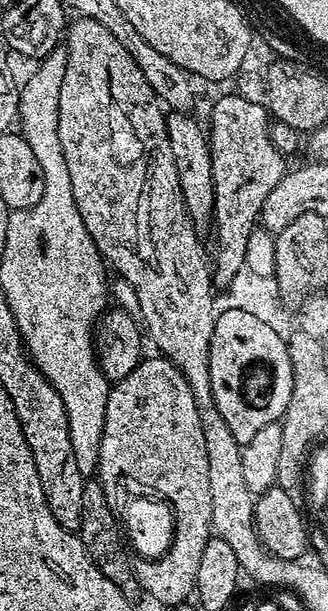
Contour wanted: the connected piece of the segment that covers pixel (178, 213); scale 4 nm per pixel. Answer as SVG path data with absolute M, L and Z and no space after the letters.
M76 17L73 20L73 23L71 20L66 27L68 60L66 61L62 89L58 93L58 141L62 141L62 153L66 153L66 169L70 169L70 189L74 189L74 201L78 205L78 213L82 213L82 221L86 225L94 245L104 256L107 266L113 272L116 270L136 290L136 303L140 306L141 315L139 318L142 320L143 330L146 332L151 346L153 343L160 350L157 352L180 370L182 377L186 377L186 385L190 385L190 393L194 393L194 405L198 405L198 417L202 420L202 437L206 437L206 462L210 465L210 517L212 518L212 530L215 538L226 541L226 545L230 545L230 549L234 549L234 557L238 557L238 565L247 578L249 575L250 578L257 579L262 585L276 589L276 579L272 579L272 563L264 563L264 559L268 559L271 554L260 543L260 539L256 535L256 526L254 525L256 499L250 493L250 489L246 489L246 480L242 474L242 453L240 452L242 444L234 437L234 433L230 433L230 425L226 425L226 417L222 417L222 413L218 413L210 385L210 337L214 337L217 316L211 304L214 294L214 275L210 270L210 263L208 267L207 261L204 260L204 251L200 248L201 236L193 227L192 219L188 216L188 210L182 201L178 169L174 169L174 156L170 153L170 137L166 137L165 108L156 98L154 89L150 89L146 77L142 77L142 69L138 69L134 57L130 57L130 53L126 53L122 41L118 41L118 37L114 37L114 33L110 33L110 29L106 29L106 25L83 17Z

